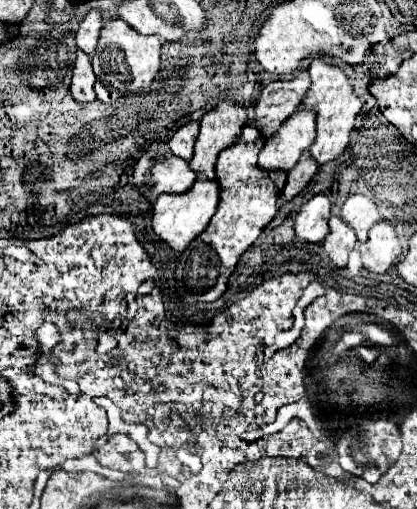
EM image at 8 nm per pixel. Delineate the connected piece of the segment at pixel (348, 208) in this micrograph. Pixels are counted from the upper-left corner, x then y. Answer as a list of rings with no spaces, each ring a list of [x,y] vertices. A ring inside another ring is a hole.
[[[352,194],[344,202],[340,216],[346,224],[350,224],[356,230],[358,240],[366,242],[368,240],[368,230],[380,220],[380,210],[374,204],[374,200],[370,200],[368,196]]]

